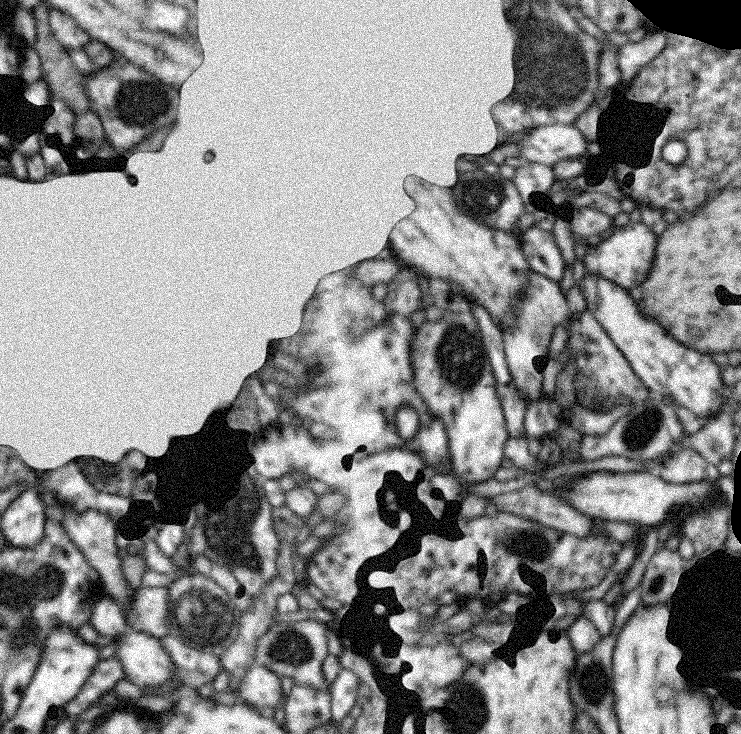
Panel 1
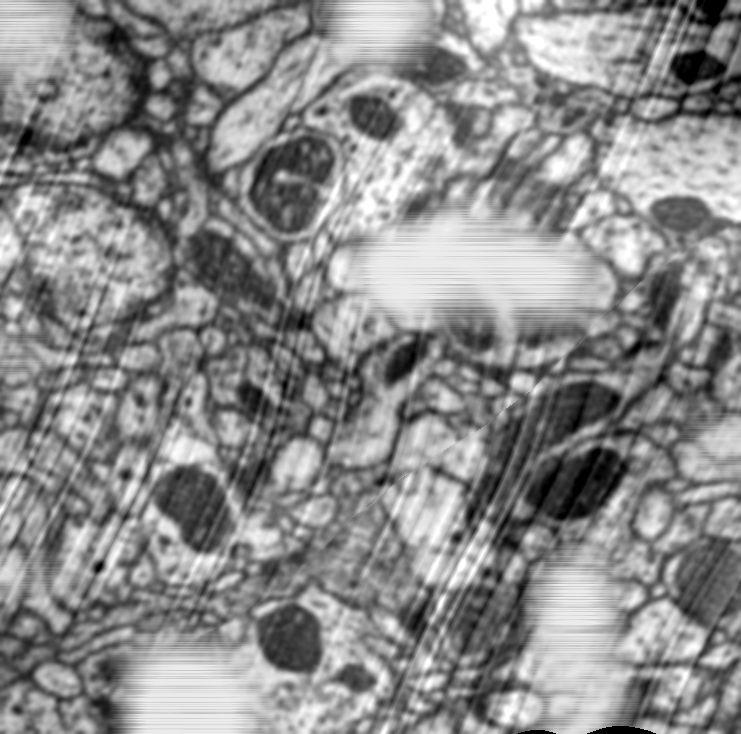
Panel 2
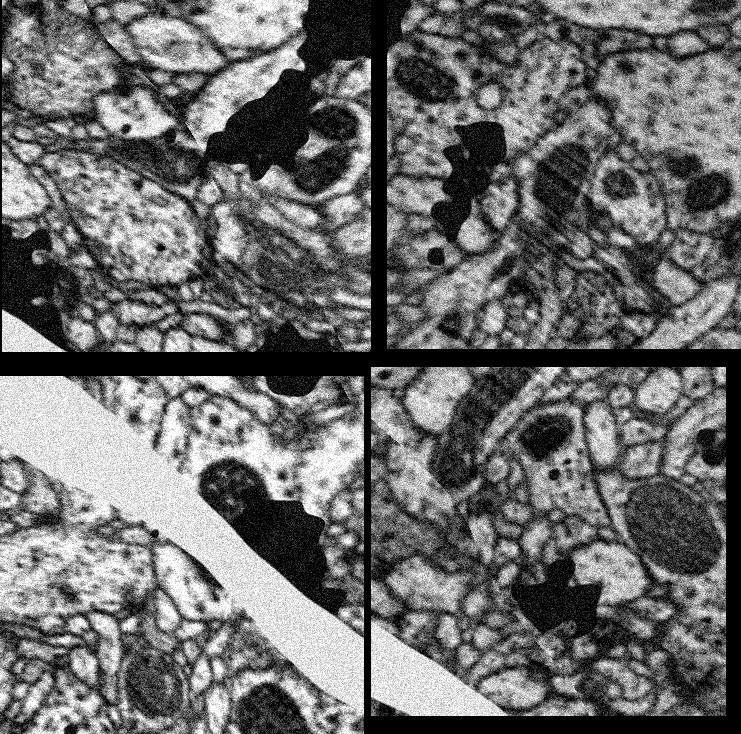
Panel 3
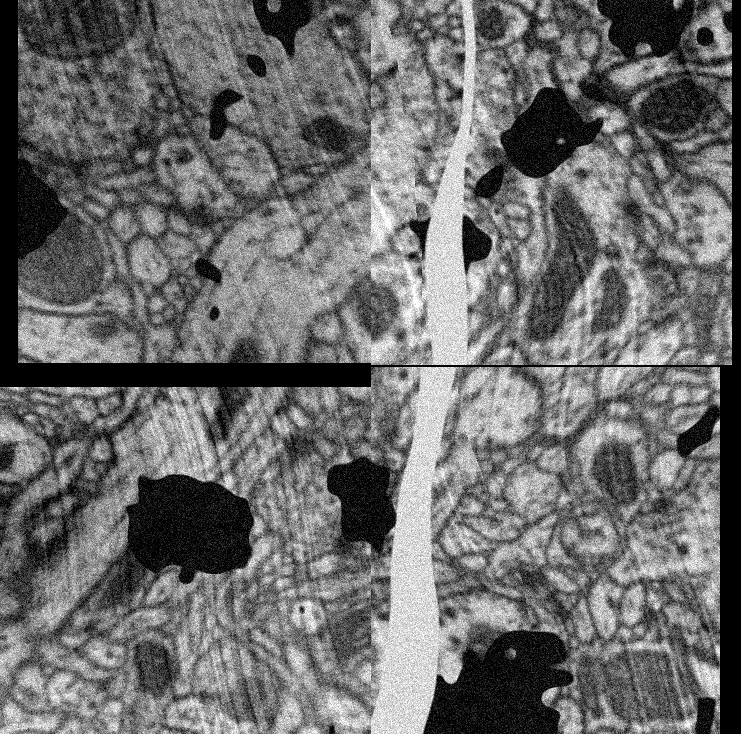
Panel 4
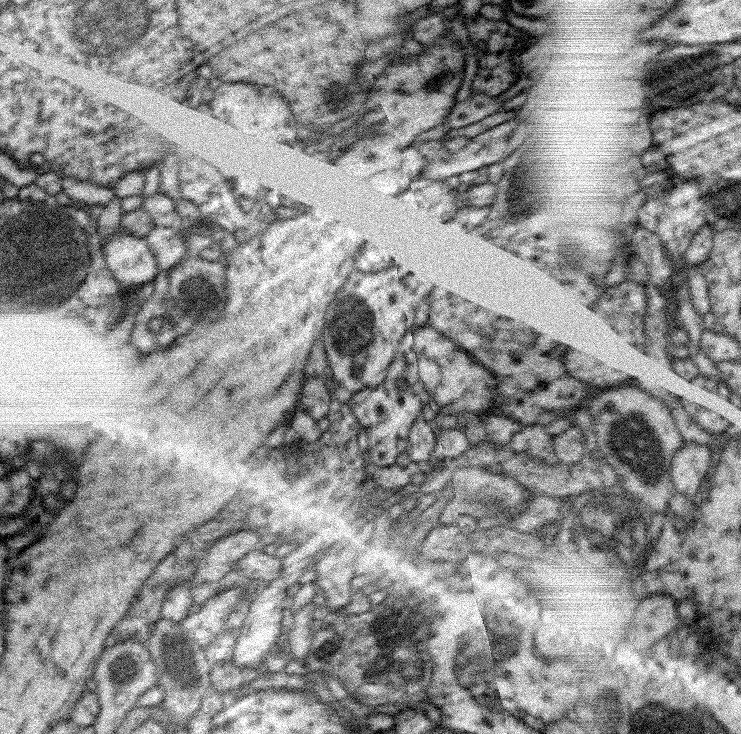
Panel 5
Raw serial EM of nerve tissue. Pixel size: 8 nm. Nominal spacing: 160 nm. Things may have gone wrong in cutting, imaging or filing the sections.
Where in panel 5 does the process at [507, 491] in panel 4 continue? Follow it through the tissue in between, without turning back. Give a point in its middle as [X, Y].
[534, 443]

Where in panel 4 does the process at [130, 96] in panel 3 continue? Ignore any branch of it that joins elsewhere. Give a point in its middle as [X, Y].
[147, 263]

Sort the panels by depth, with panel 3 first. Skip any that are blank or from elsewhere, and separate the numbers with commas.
3, 2, 1, 5, 4

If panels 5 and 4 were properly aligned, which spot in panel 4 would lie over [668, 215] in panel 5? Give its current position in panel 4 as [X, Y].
[697, 241]

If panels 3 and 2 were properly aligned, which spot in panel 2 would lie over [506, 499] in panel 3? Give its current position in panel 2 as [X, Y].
[535, 551]

